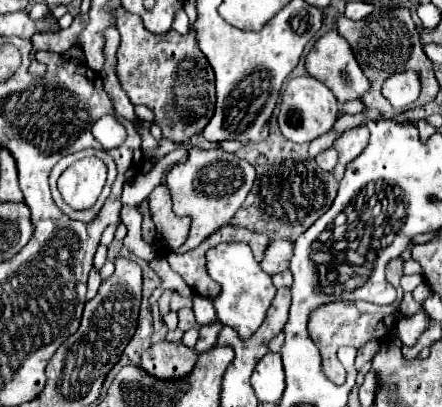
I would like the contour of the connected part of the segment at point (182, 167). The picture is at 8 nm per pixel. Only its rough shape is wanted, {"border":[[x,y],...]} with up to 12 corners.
{"border":[[195,148],[165,176],[177,216],[179,252],[197,248],[241,208],[255,168]]}

